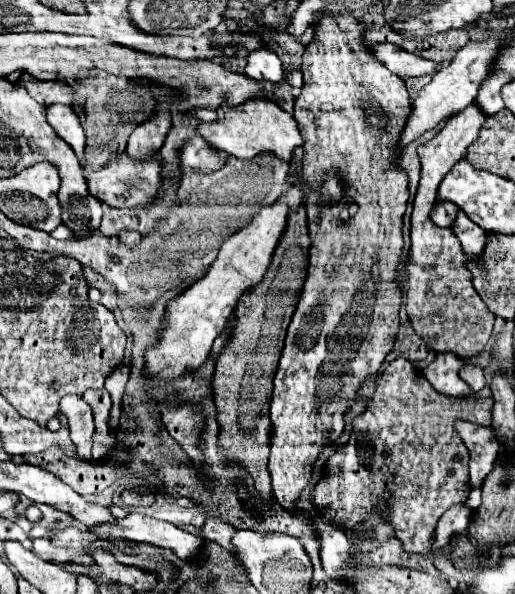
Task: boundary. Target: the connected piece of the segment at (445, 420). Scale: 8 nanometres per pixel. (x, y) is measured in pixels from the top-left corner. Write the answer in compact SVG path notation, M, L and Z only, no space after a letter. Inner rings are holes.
M398 357L396 361L392 361L392 363L382 371L382 375L380 375L380 379L378 379L378 385L376 385L376 391L374 391L374 397L372 397L372 403L368 405L368 409L366 409L360 417L354 419L350 441L342 447L342 451L334 453L334 455L328 459L328 467L326 467L324 479L322 479L322 481L314 487L314 491L312 491L312 501L314 501L314 505L320 509L320 513L322 513L324 519L332 519L332 521L340 521L340 523L344 523L344 525L350 525L348 529L352 529L356 523L368 519L370 513L384 513L384 515L390 519L390 523L394 525L396 535L398 535L400 541L404 543L404 551L410 551L410 553L430 553L430 551L432 551L432 545L434 545L434 533L436 533L436 523L438 523L438 519L442 517L442 513L444 513L446 509L450 509L450 505L454 505L454 503L464 503L464 501L468 499L468 493L470 493L470 489L468 489L468 449L466 449L466 445L462 443L462 439L458 437L458 433L454 431L452 421L454 421L456 417L460 417L460 419L466 419L466 421L472 421L472 423L490 425L490 421L492 421L492 405L494 405L494 401L492 401L492 397L488 397L488 395L486 395L486 397L484 397L484 395L448 397L448 395L436 393L436 389L432 389L432 385L428 385L428 381L424 381L424 375L422 375L416 367L412 367L412 363L408 363L406 359Z

